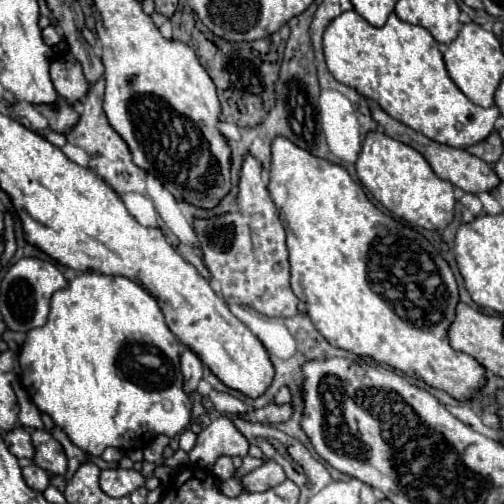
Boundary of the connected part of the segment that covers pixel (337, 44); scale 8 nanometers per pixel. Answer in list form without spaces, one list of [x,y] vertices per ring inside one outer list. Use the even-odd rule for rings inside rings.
[[[354,10],[340,14],[330,22],[330,26],[324,32],[324,56],[326,56],[330,74],[338,82],[354,88],[360,96],[376,102],[388,116],[410,126],[416,132],[422,132],[434,142],[440,142],[452,148],[474,146],[476,142],[482,142],[484,138],[488,138],[488,134],[492,134],[494,122],[500,116],[500,110],[496,106],[482,108],[470,102],[450,80],[438,42],[432,38],[432,34],[422,26],[414,26],[400,20],[396,14],[392,14],[382,28],[368,24]]]

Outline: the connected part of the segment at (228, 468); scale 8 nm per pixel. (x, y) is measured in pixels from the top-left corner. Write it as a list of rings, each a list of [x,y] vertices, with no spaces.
[[[222,456],[222,458],[214,464],[212,472],[214,472],[214,476],[216,476],[220,482],[226,482],[226,480],[234,478],[234,476],[236,476],[236,468],[234,468],[234,464],[232,464],[232,458],[230,458],[230,456]]]

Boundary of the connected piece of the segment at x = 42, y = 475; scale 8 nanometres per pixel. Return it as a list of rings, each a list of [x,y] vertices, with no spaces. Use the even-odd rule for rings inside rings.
[[[30,464],[30,466],[22,468],[22,474],[24,474],[24,480],[26,480],[26,484],[28,484],[32,490],[44,492],[44,490],[48,488],[48,484],[50,484],[50,478],[48,478],[48,474],[46,474],[42,468],[34,466],[34,464]]]

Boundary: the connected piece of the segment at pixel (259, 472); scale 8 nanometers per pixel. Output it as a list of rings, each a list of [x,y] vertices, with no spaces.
[[[266,460],[260,468],[252,470],[244,478],[240,478],[244,492],[264,492],[264,490],[268,490],[272,486],[278,486],[284,480],[286,480],[284,470],[272,460]]]

